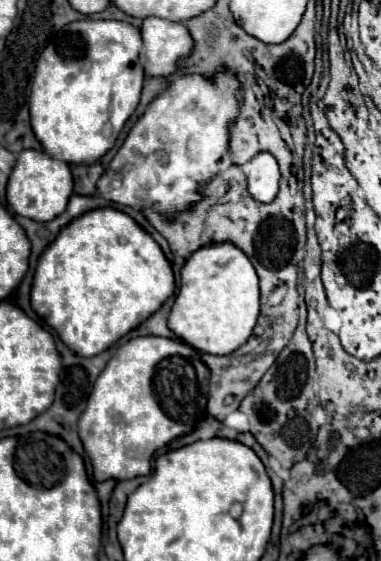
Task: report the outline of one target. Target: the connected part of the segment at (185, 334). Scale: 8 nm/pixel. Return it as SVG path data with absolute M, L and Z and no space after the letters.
M213 243L197 249L181 269L181 289L169 313L169 329L193 349L229 355L241 347L259 317L259 277L247 255L233 243Z

